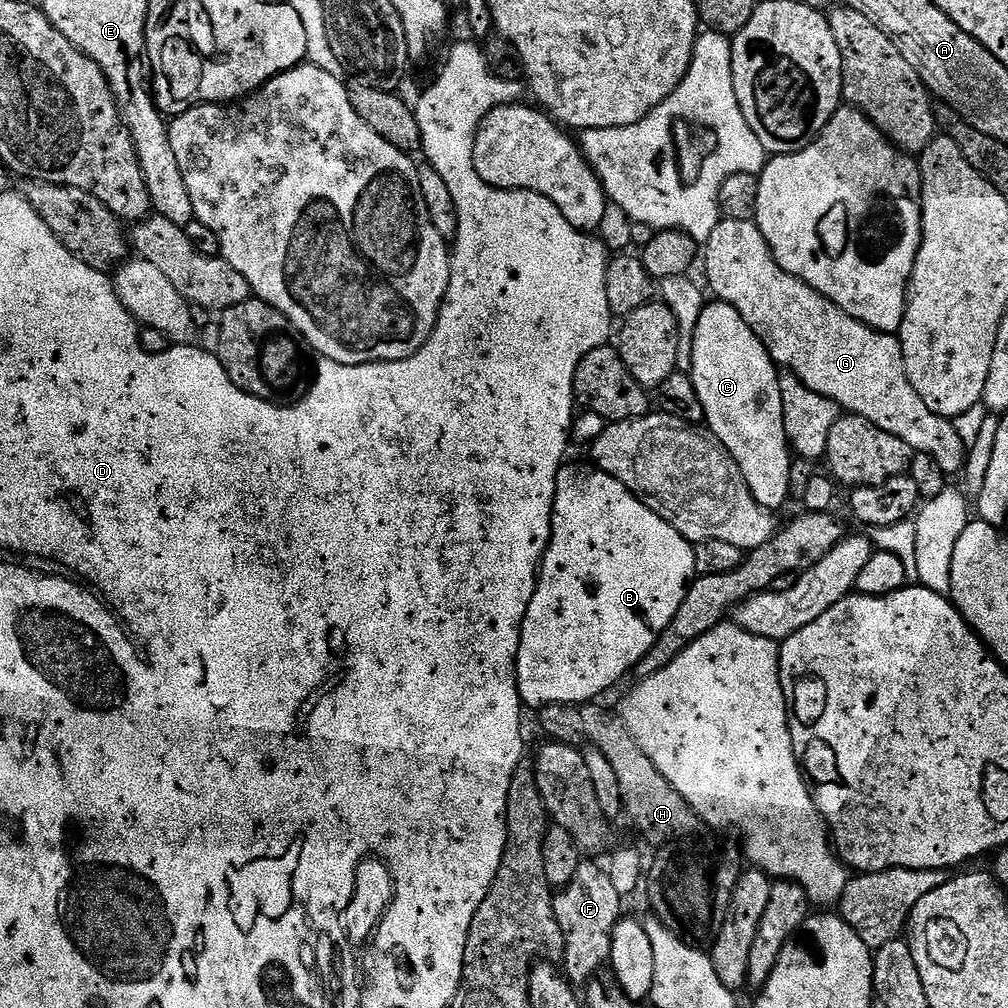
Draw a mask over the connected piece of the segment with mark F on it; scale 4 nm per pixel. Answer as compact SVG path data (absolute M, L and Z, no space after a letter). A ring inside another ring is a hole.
M581 862L572 881L555 893L552 902L554 918L558 918L558 926L564 939L562 971L576 986L587 985L599 973L596 971L611 961L614 926L622 916L622 898L614 890L607 871L596 864L599 863Z

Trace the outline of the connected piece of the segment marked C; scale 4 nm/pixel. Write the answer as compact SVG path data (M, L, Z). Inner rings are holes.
M721 300L705 303L702 318L698 318L698 326L694 330L690 375L694 390L698 390L698 398L702 402L706 426L715 434L718 442L724 444L724 449L732 455L734 462L738 462L738 470L742 470L742 478L746 478L750 494L754 494L754 498L764 508L779 510L784 503L789 503L790 470L794 453L786 438L780 372L777 364L768 357L762 338L758 338L758 334L746 326L746 318L742 318L734 306Z

